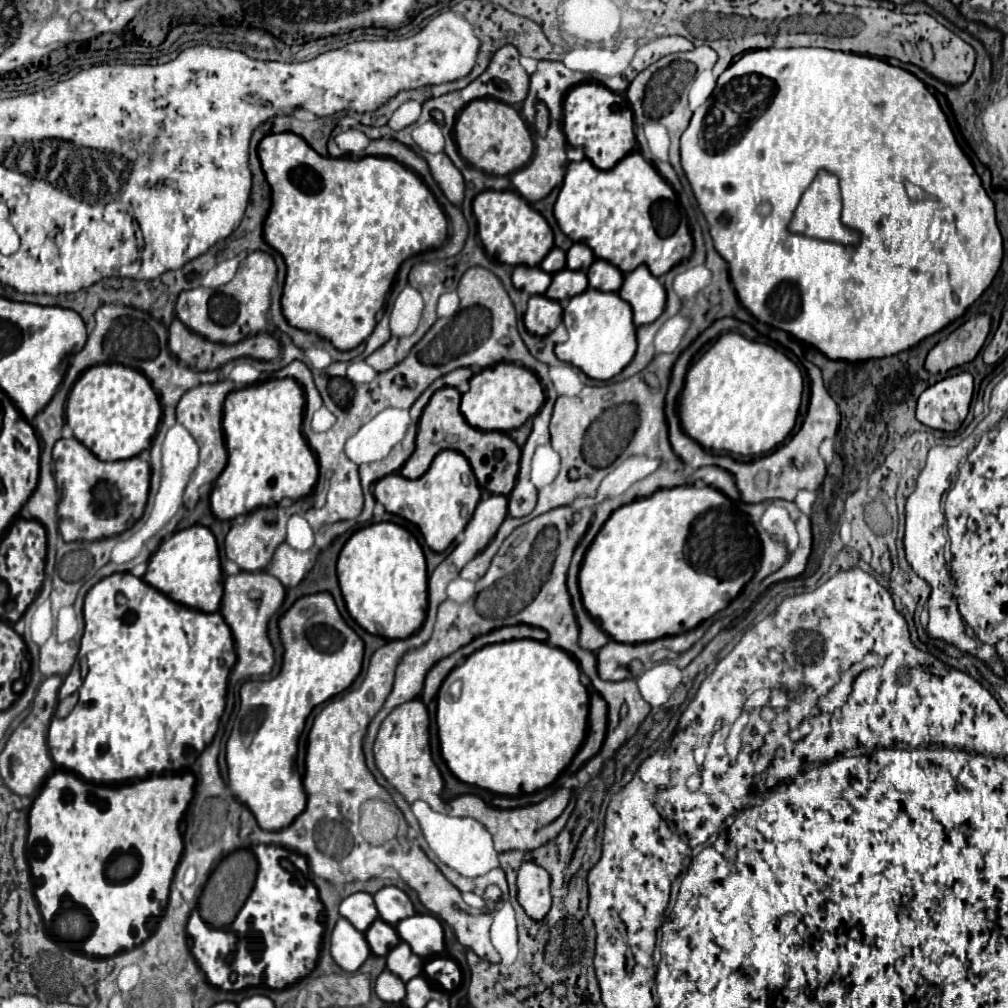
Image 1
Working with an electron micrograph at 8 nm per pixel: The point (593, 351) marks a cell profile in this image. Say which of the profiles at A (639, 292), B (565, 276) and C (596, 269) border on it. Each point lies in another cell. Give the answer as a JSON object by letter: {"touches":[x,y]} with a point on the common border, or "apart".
{"A":{"touches":[631,309]},"B":{"touches":[576,295]},"C":{"touches":[602,290]}}

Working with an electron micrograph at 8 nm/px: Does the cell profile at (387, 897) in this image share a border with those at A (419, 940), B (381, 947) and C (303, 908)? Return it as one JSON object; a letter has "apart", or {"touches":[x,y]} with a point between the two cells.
{"A":{"touches":[403,919]},"B":{"touches":[387,921]},"C":"apart"}

